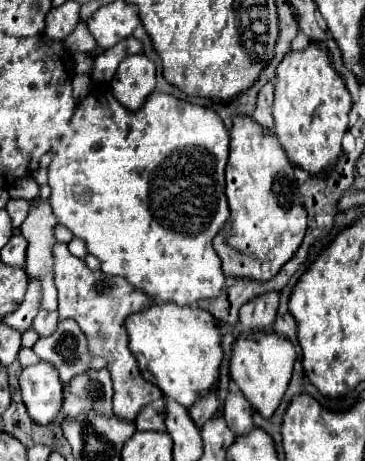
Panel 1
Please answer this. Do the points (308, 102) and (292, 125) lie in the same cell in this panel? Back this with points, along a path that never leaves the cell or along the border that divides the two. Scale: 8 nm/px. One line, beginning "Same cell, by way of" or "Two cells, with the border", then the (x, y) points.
Same cell, by way of (297, 114)

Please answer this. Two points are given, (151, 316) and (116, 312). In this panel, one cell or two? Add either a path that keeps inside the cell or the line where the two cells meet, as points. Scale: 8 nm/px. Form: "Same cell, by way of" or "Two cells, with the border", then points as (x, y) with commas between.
Two cells, with the border (151, 302), (144, 310), (134, 313), (125, 320), (128, 347), (136, 358), (140, 370)

